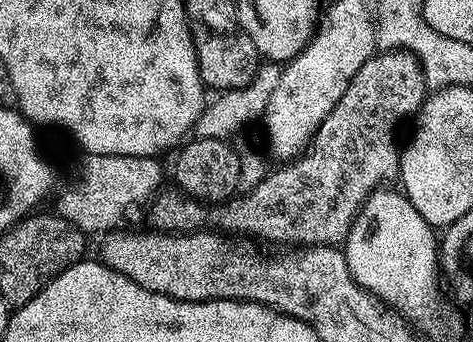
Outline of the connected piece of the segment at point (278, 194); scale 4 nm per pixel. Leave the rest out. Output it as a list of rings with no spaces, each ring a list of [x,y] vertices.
[[[404,50],[378,51],[359,66],[359,74],[351,78],[335,110],[323,118],[313,143],[297,159],[274,167],[259,186],[212,210],[180,190],[158,191],[148,205],[148,227],[188,234],[208,225],[225,234],[238,232],[269,244],[285,244],[281,246],[344,245],[368,196],[398,179],[403,147],[397,141],[400,124],[416,117],[426,99],[425,75],[417,57]]]

